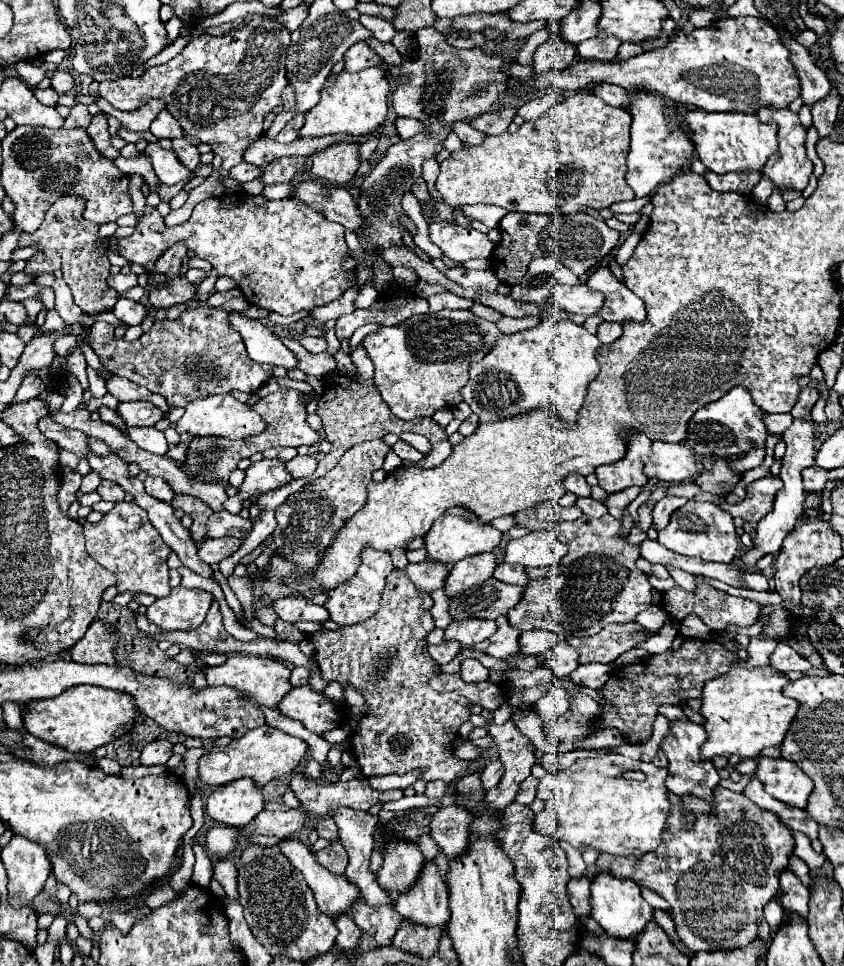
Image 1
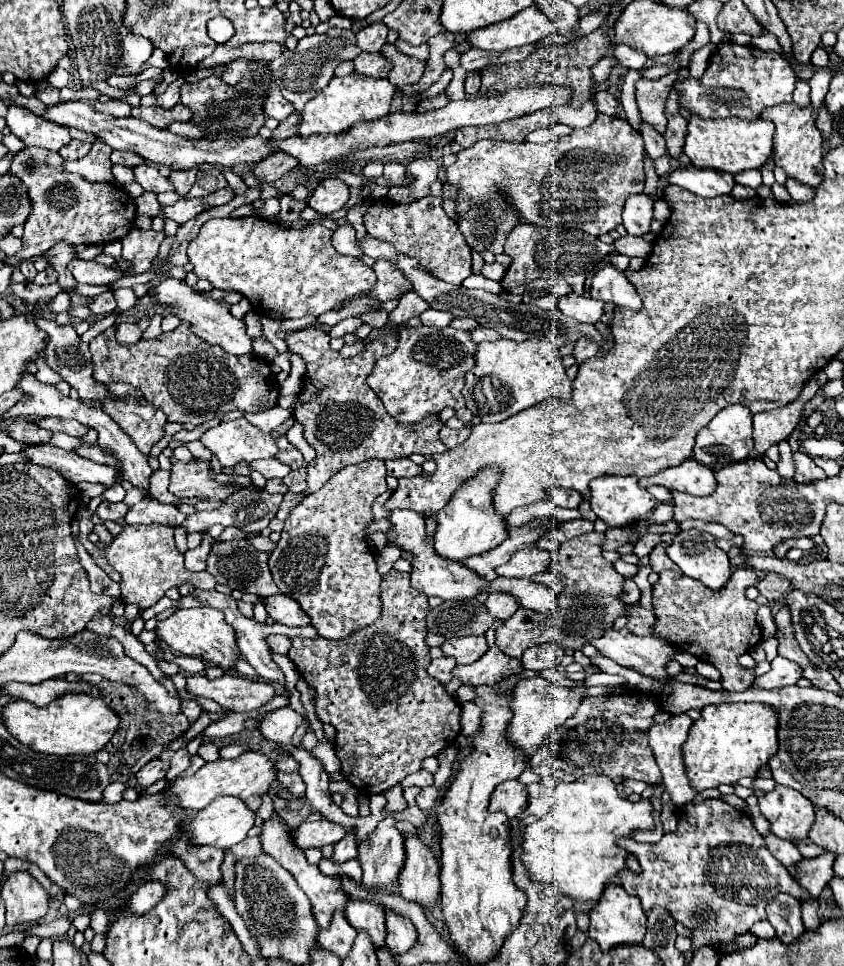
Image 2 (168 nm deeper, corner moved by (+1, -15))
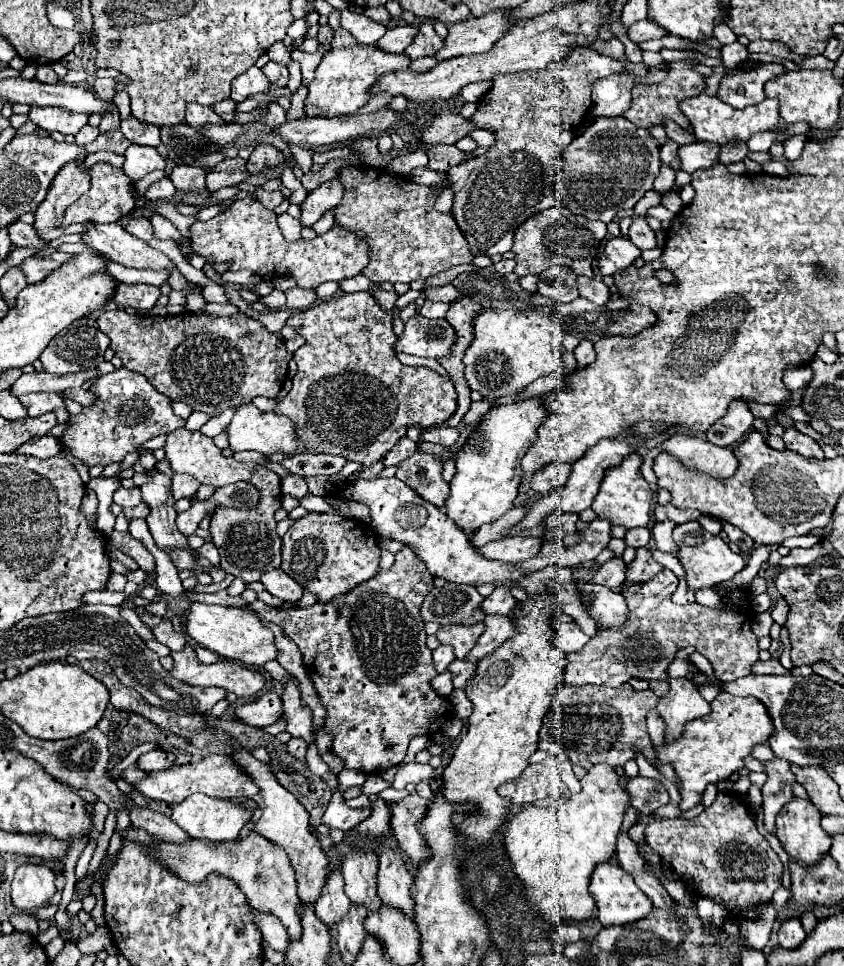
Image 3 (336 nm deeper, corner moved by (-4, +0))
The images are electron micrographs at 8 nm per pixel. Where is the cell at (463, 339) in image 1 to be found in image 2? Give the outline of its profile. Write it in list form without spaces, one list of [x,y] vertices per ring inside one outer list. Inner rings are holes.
[[[404,327],[400,331],[400,343],[388,357],[378,359],[368,385],[382,399],[386,411],[400,423],[414,423],[426,415],[440,413],[444,407],[464,407],[462,387],[464,375],[474,367],[476,345],[468,331],[452,327],[430,329],[430,327]]]

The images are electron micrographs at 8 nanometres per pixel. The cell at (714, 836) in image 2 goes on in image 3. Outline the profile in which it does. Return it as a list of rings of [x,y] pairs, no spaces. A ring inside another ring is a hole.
[[[719,792],[715,802],[709,808],[705,808],[697,818],[691,818],[691,820],[661,818],[657,822],[651,822],[645,828],[649,846],[655,852],[659,852],[667,870],[671,870],[679,880],[683,880],[695,892],[699,890],[699,896],[707,896],[711,900],[723,902],[727,908],[753,908],[753,906],[769,904],[773,892],[781,886],[781,876],[783,876],[783,864],[777,852],[769,846],[767,838],[759,834],[753,816],[747,812],[741,812],[741,806],[743,806],[743,800],[727,792]]]

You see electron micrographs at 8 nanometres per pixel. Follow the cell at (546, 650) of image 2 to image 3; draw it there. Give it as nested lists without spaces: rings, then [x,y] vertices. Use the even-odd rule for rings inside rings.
[[[557,622],[555,624],[555,644],[565,654],[579,652],[589,642],[589,636],[585,636],[575,622]]]

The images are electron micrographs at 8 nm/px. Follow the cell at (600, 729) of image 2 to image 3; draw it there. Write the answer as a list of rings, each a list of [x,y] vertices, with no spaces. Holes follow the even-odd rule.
[[[629,684],[611,688],[611,686],[583,686],[583,688],[559,688],[553,698],[553,704],[543,718],[543,728],[539,738],[557,742],[561,746],[571,746],[573,764],[583,766],[585,770],[597,762],[611,764],[613,768],[623,766],[629,760],[635,760],[637,754],[643,754],[649,764],[655,764],[655,748],[647,734],[645,718],[659,702],[653,690],[637,692]]]

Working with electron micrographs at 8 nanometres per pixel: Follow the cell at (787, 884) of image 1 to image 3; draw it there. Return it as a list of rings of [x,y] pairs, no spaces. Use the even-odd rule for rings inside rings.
[[[799,918],[783,920],[777,934],[779,934],[779,944],[783,944],[783,948],[797,948],[807,936],[807,932],[803,930]]]

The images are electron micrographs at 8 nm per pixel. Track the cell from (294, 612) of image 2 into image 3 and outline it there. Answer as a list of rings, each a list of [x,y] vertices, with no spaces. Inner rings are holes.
[[[277,568],[275,572],[263,574],[263,576],[261,576],[261,582],[265,584],[265,588],[267,588],[269,594],[277,596],[277,598],[283,600],[283,602],[295,604],[295,602],[299,602],[301,596],[303,596],[303,588],[301,588],[295,580],[291,580],[281,568]]]

